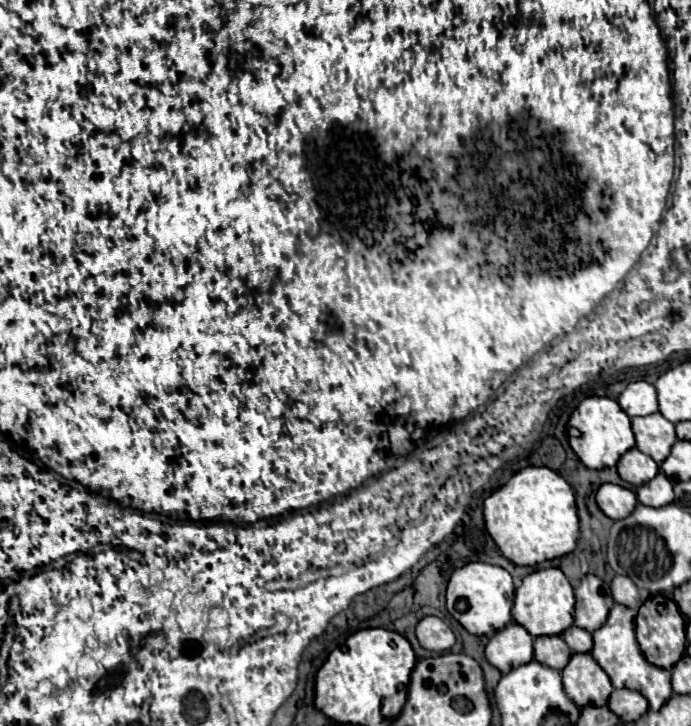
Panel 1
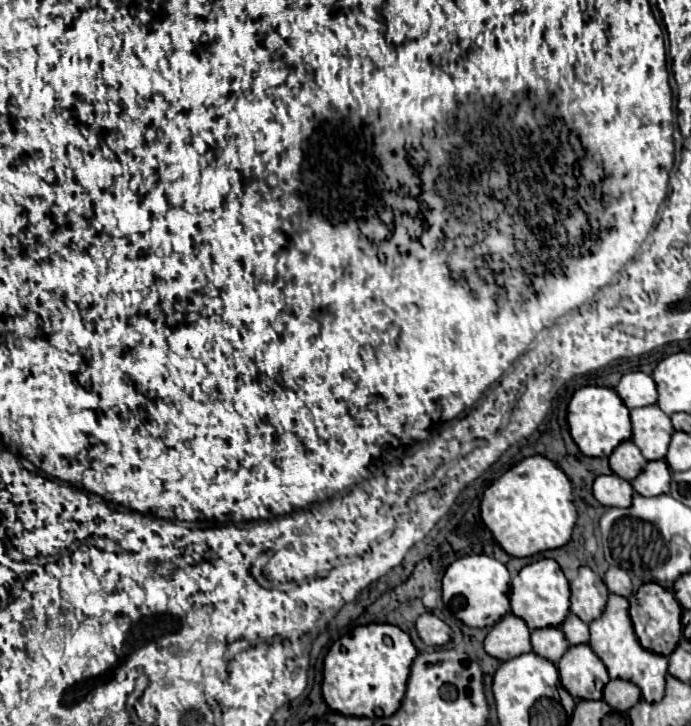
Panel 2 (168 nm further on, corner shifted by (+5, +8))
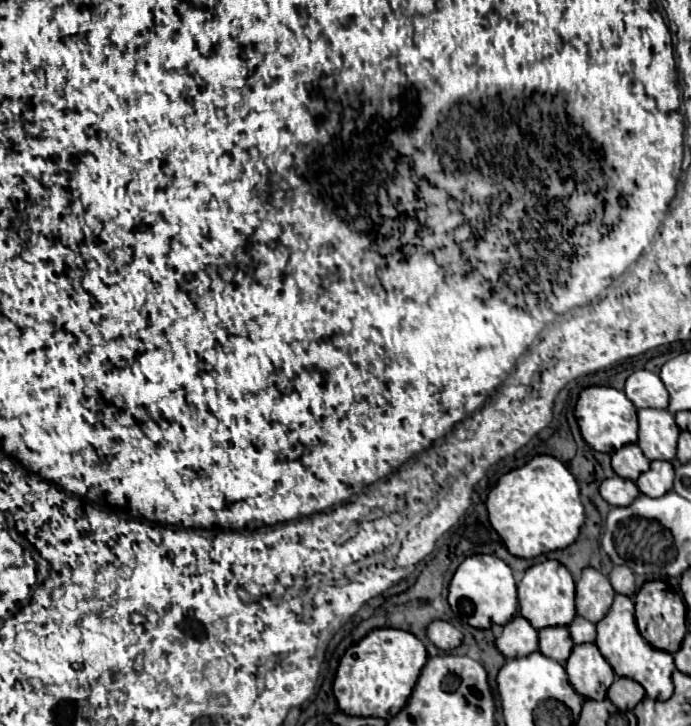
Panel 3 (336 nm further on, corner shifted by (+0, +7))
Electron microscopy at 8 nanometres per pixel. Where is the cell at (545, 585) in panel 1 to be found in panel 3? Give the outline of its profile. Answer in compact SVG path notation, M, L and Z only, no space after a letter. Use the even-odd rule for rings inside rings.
M549 559L529 567L519 581L519 613L535 627L569 625L575 619L575 583L563 563Z

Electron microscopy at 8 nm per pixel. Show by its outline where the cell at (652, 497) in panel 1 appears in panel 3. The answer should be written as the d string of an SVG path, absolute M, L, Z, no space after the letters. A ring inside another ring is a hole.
M651 461L651 469L637 479L639 491L649 497L661 497L673 489L673 465L669 461Z

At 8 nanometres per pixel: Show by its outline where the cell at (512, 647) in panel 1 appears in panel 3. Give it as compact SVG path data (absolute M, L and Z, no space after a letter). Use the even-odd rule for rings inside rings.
M515 615L505 627L501 637L495 639L495 647L501 655L507 659L513 657L525 657L529 653L535 653L537 647L537 629L529 625L529 621L523 615Z

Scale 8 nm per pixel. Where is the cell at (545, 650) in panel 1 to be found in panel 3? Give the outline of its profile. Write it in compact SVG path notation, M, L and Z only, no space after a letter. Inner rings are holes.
M551 627L539 631L539 651L559 663L565 663L571 655L573 641L567 633L567 627Z

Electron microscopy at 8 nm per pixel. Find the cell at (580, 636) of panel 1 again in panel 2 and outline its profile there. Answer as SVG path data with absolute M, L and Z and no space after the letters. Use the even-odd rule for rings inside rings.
M570 614L564 622L562 622L562 632L566 634L566 640L570 644L584 644L588 642L588 624L582 622L578 616Z

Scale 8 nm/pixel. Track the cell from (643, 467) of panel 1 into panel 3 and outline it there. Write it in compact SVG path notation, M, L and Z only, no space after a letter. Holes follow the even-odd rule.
M629 443L611 455L611 465L619 477L637 481L639 475L649 469L649 459L637 443Z

